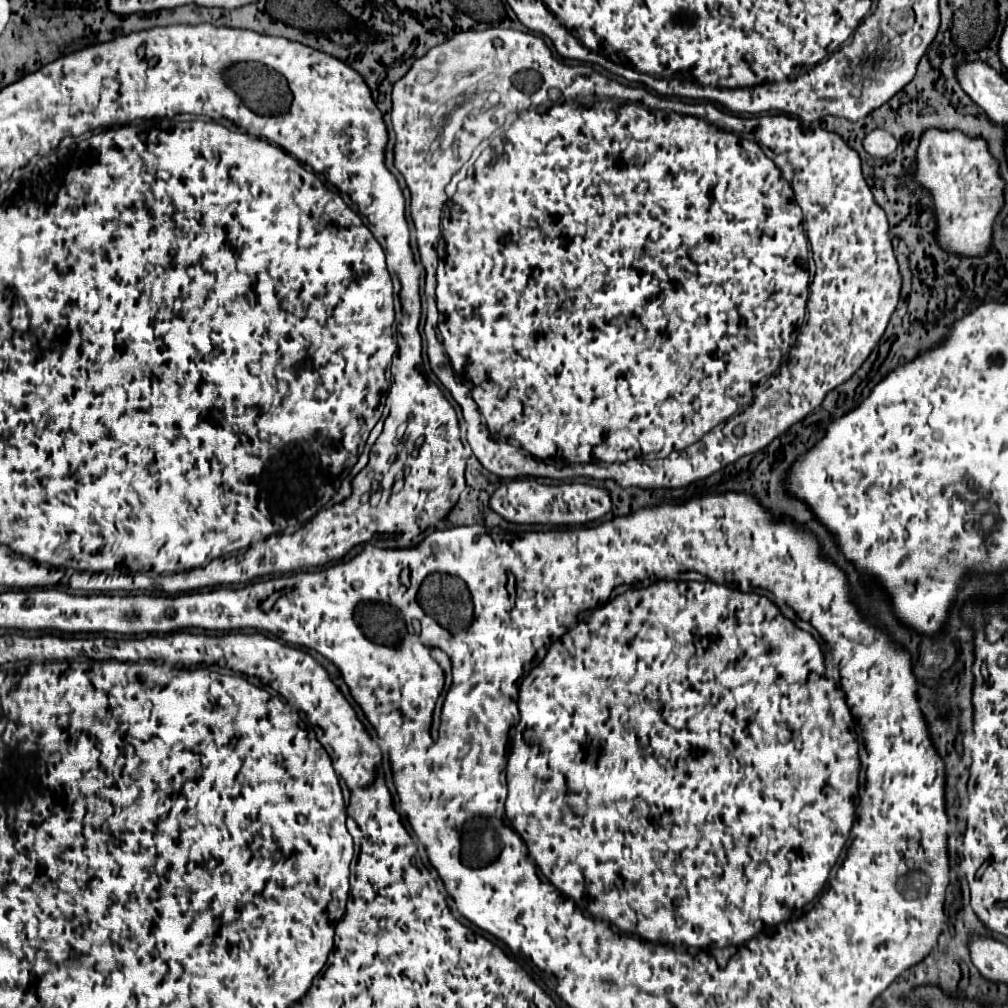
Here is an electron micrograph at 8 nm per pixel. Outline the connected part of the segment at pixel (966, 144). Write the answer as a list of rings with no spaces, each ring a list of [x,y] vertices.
[[[928,130],[920,140],[914,174],[916,182],[932,192],[940,246],[964,256],[984,254],[990,246],[994,218],[1002,208],[1004,190],[998,162],[988,152],[988,144],[982,138],[968,138],[956,130]]]

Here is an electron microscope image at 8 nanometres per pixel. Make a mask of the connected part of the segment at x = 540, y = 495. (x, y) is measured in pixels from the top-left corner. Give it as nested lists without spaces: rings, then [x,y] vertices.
[[[512,480],[492,494],[490,506],[504,520],[518,524],[586,524],[602,518],[612,508],[612,500],[608,490],[602,486],[578,482],[546,486],[536,480]]]

